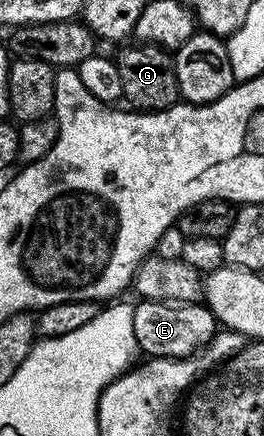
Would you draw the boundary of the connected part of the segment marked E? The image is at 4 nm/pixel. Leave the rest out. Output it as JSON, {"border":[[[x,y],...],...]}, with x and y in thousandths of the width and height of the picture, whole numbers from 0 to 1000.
{"border":[[[538,688],[508,702],[500,761],[515,761],[527,805],[572,821],[739,819],[792,794],[830,755],[833,741],[803,713],[750,693],[648,697]]]}

